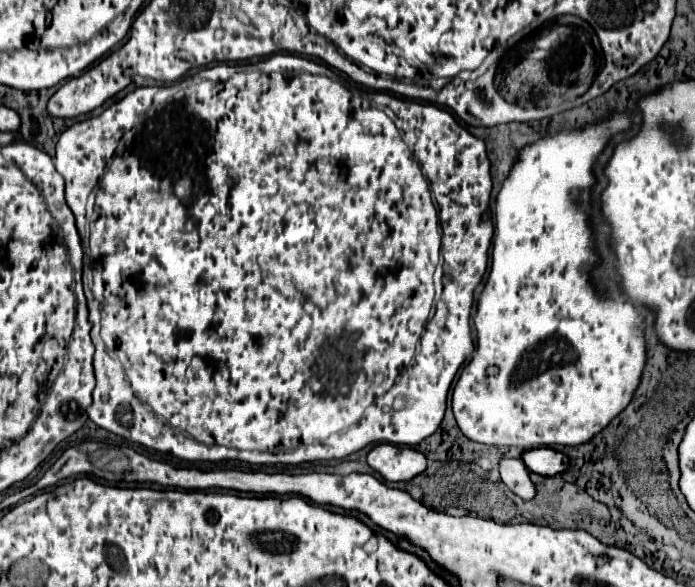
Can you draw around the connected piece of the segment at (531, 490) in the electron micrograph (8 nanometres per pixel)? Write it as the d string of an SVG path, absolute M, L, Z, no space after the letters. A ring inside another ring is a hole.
M520 458L500 460L500 476L502 476L502 482L522 500L536 498L536 484L530 480L524 468L524 462Z

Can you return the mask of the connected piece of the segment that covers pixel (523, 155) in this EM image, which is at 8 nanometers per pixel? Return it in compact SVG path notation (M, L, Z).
M624 114L612 116L608 122L598 122L592 126L592 130L572 130L568 134L556 134L552 138L544 138L544 142L536 142L536 146L526 146L520 152L520 162L512 168L512 174L504 182L498 198L496 198L496 210L494 210L494 250L492 250L492 270L488 276L488 282L478 298L478 312L474 318L476 328L476 350L470 360L470 364L462 370L462 376L458 378L452 394L452 410L456 416L456 422L462 430L462 434L474 442L490 444L490 446L516 446L516 448L538 448L538 446L576 446L580 442L588 442L592 434L598 434L620 410L624 410L624 404L630 402L644 362L646 362L646 346L644 346L644 332L640 326L640 316L632 308L632 304L624 298L620 298L620 304L612 304L614 300L602 300L588 284L588 276L584 276L582 266L588 264L586 246L590 242L588 222L586 222L586 206L588 198L586 192L594 184L592 176L592 164L596 156L604 150L606 140L614 132L622 132L630 128L630 118Z

